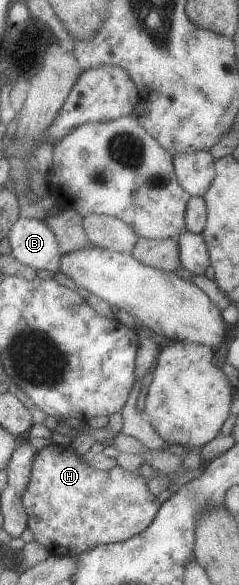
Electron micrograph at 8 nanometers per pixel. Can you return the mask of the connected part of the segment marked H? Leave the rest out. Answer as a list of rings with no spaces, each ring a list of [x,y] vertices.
[[[53,445],[41,449],[34,462],[29,488],[23,502],[29,516],[28,526],[34,538],[47,546],[53,555],[83,554],[95,546],[125,542],[149,528],[158,516],[162,503],[147,486],[148,480],[122,467],[102,471],[92,466],[89,456],[77,454],[70,445]]]

